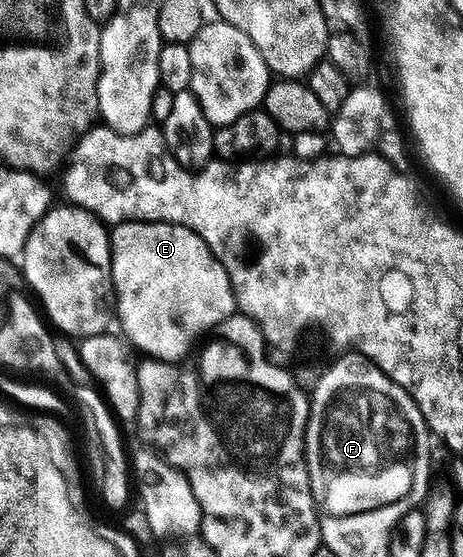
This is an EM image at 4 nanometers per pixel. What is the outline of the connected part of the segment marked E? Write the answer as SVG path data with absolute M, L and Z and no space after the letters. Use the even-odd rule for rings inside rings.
M123 220L121 224L113 225L109 229L109 234L110 280L114 283L112 300L116 305L116 320L117 323L118 320L122 323L121 335L135 349L138 347L143 357L171 362L185 361L203 337L213 333L220 322L235 315L232 282L224 266L192 230L179 224L153 224L151 220Z

